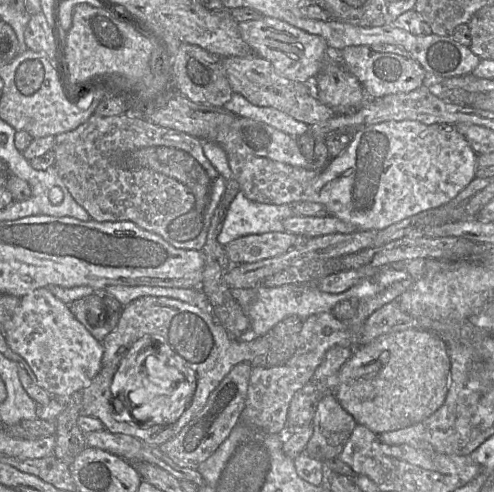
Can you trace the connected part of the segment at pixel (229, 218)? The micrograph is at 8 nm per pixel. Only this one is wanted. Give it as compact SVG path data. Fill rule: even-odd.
M240 190L227 208L217 239L222 246L225 246L247 235L285 232L283 222L291 216L293 212L290 205L254 202Z

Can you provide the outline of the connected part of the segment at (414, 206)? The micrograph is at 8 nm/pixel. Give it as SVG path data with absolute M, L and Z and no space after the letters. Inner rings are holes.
M416 120L384 121L358 130L346 150L339 156L331 158L324 169L319 171L316 179L302 194L301 201L322 204L328 210L329 215L335 216L336 218L355 226L357 230L381 231L408 217L426 210L438 208L454 199L474 178L476 178L475 169L477 157L478 155L470 147L465 137L457 130L455 124L424 124Z

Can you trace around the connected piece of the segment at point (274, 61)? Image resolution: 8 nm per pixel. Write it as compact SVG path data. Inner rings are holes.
M272 17L238 23L242 39L254 54L268 60L281 76L299 83L310 83L316 77L324 60L330 56L326 41L284 21Z

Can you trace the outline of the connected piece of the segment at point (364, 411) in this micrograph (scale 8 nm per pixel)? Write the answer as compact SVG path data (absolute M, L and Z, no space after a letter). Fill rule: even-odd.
M409 328L378 337L370 344L354 347L352 356L335 379L339 404L357 422L377 435L416 424L433 414L444 403L450 379L447 342L439 335L420 328Z

